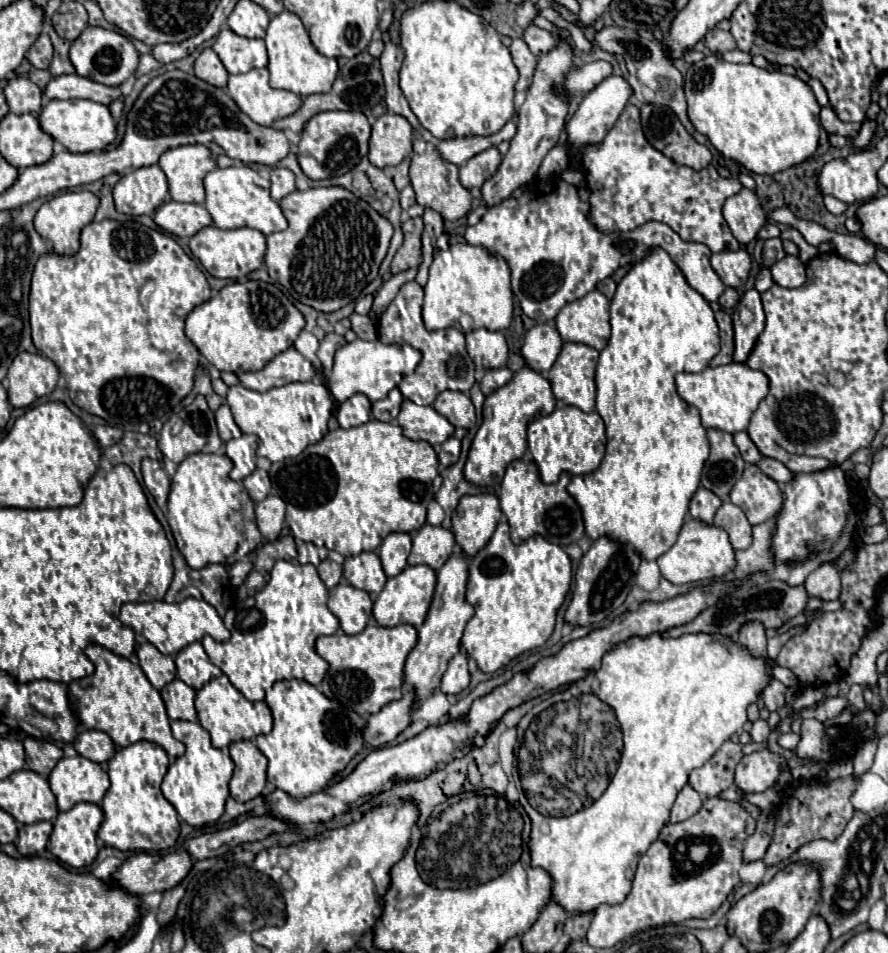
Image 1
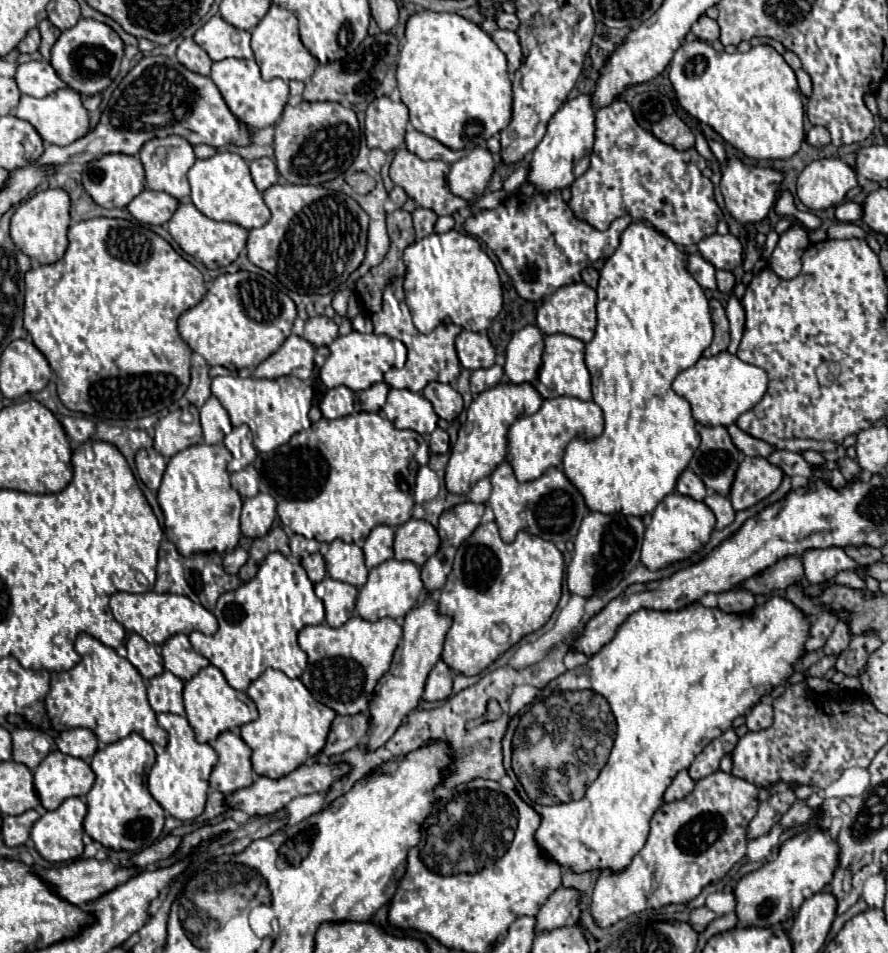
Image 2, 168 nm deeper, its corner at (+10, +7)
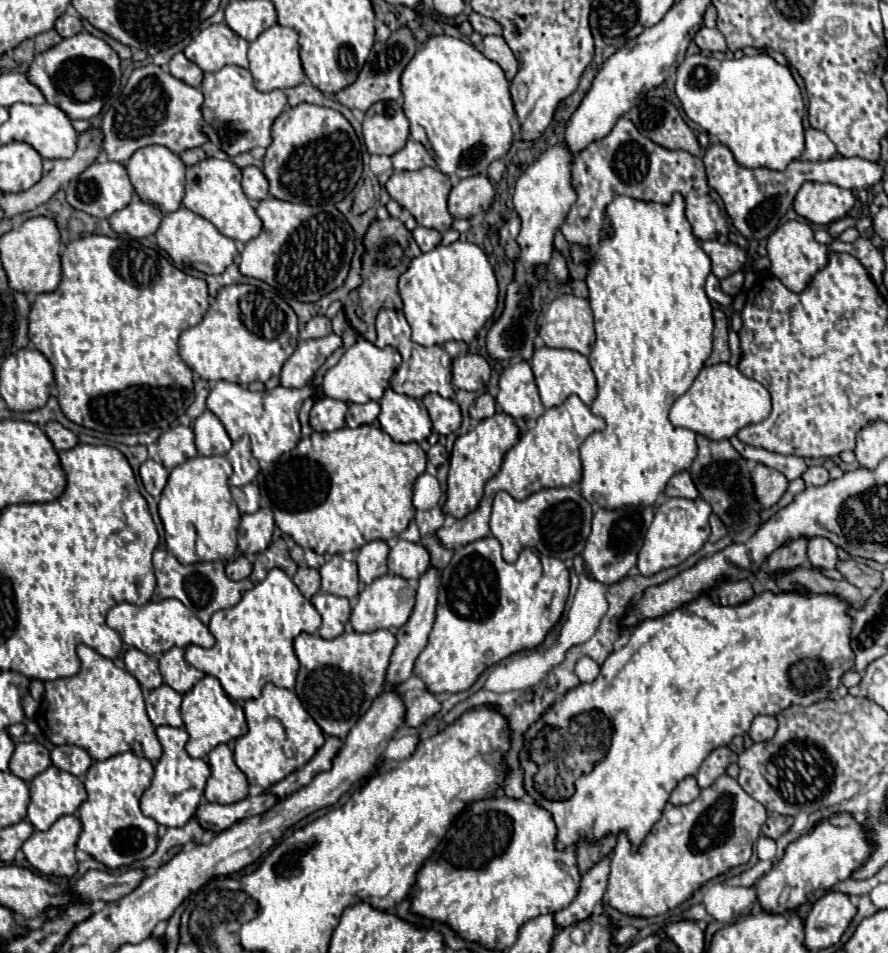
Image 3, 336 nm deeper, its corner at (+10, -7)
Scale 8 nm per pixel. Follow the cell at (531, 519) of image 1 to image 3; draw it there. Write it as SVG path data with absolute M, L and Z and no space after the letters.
M542 488L526 500L514 500L508 492L498 492L492 504L490 534L502 546L502 558L514 562L522 548L536 548L544 556L570 560L578 556L590 534L592 506L578 488Z

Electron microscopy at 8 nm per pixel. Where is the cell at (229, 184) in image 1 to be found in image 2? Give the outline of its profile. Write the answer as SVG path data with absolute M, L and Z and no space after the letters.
M218 152L212 158L196 160L194 166L188 170L188 180L190 180L190 188L192 188L190 200L204 216L208 216L212 220L234 222L248 230L264 226L270 220L270 210L264 204L262 194L254 186L248 162L244 158L240 158L238 154Z

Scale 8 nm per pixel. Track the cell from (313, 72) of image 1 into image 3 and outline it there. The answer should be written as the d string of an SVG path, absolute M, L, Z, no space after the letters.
M274 24L272 28L264 30L254 42L250 42L248 60L250 60L250 72L254 76L254 84L260 92L270 92L276 88L280 90L292 88L304 80L304 70L298 58L298 32L292 28Z

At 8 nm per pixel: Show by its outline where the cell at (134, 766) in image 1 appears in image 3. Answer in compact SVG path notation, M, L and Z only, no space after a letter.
M124 752L104 762L94 762L84 780L88 798L78 808L82 834L76 846L94 860L102 862L106 868L122 868L148 858L156 850L158 824L142 814L140 796L150 786L152 776L154 768L150 760L136 756L134 752Z

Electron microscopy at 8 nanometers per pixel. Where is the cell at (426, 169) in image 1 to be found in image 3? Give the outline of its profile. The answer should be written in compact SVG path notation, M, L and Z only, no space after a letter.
M424 166L414 172L394 172L390 176L390 180L386 182L386 190L392 200L396 200L404 210L408 210L416 218L418 224L422 224L426 228L434 228L440 234L444 234L452 224L452 216L446 208L450 188L452 188L450 178L430 166Z

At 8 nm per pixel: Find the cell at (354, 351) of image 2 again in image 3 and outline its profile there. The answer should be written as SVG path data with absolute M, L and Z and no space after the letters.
M358 338L354 346L350 346L344 356L338 360L336 366L332 366L322 380L322 390L328 398L342 400L342 402L370 402L380 400L384 390L388 388L390 376L394 374L402 361L400 353L390 346L378 348L372 342Z

